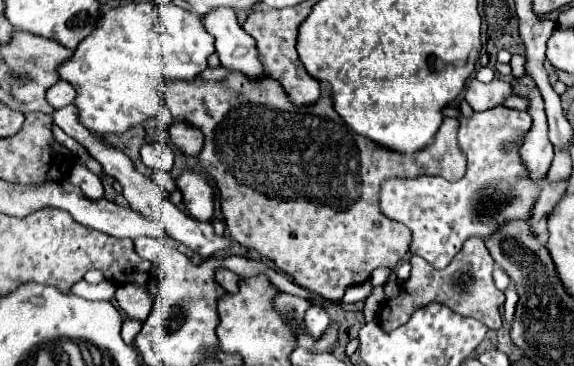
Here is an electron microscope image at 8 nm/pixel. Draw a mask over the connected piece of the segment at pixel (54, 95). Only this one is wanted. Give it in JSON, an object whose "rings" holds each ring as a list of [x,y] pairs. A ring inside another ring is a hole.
{"rings":[[[60,80],[58,84],[54,84],[54,86],[48,90],[46,98],[48,98],[50,104],[66,104],[66,106],[68,106],[68,104],[74,102],[76,90],[74,90],[74,86],[72,86],[70,82]]]}

